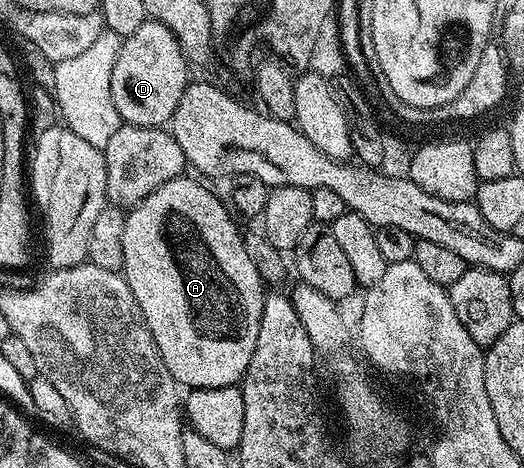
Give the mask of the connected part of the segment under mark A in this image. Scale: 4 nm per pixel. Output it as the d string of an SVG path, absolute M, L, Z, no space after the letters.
M185 174L158 186L158 190L154 190L154 194L150 194L142 202L138 202L136 207L125 215L126 230L122 230L122 258L124 259L122 275L125 282L129 284L130 290L133 291L134 298L137 299L146 326L149 327L150 334L153 335L154 342L157 343L158 350L161 352L162 361L178 385L188 390L236 386L243 380L246 366L250 366L250 354L254 354L254 342L258 342L258 322L262 322L266 285L260 279L250 254L246 254L241 229L236 229L236 224L232 221L233 213L229 211L226 204L226 209L224 209L223 202L206 185L199 184L199 182L204 182L199 179L191 180L190 176Z

